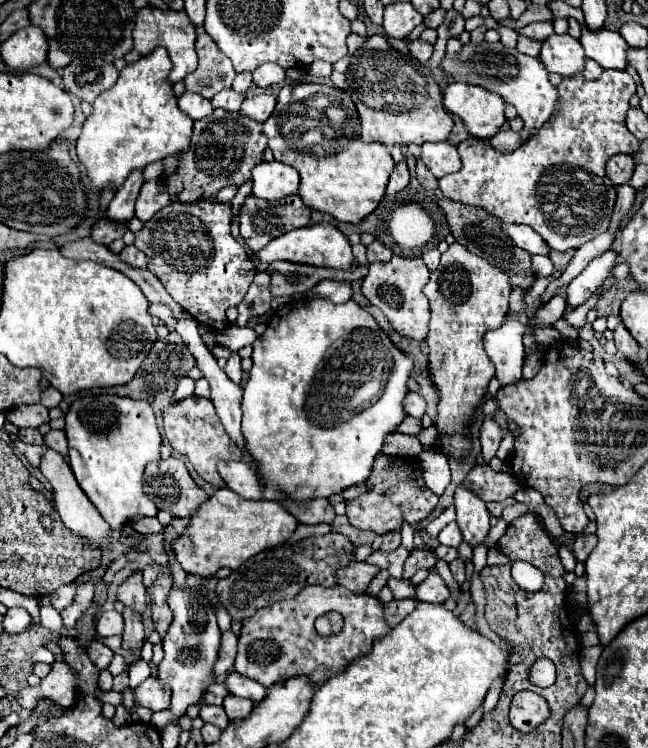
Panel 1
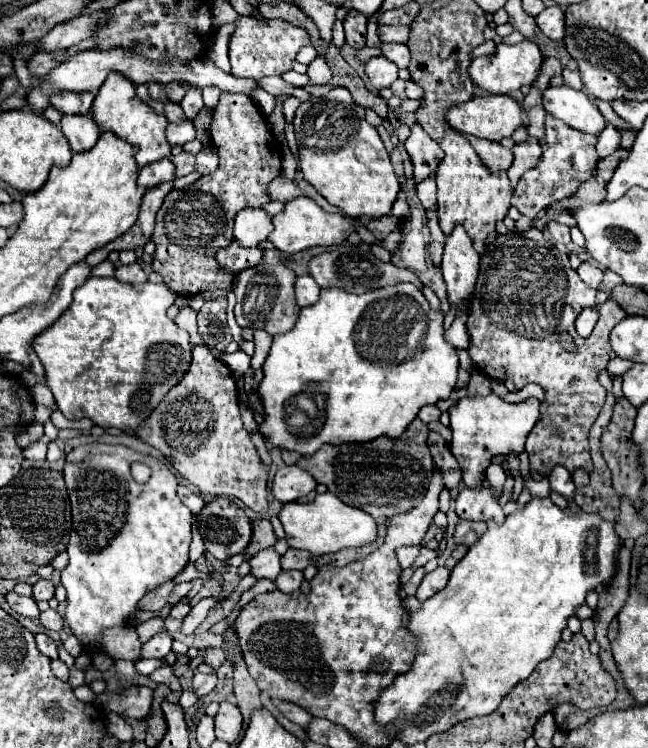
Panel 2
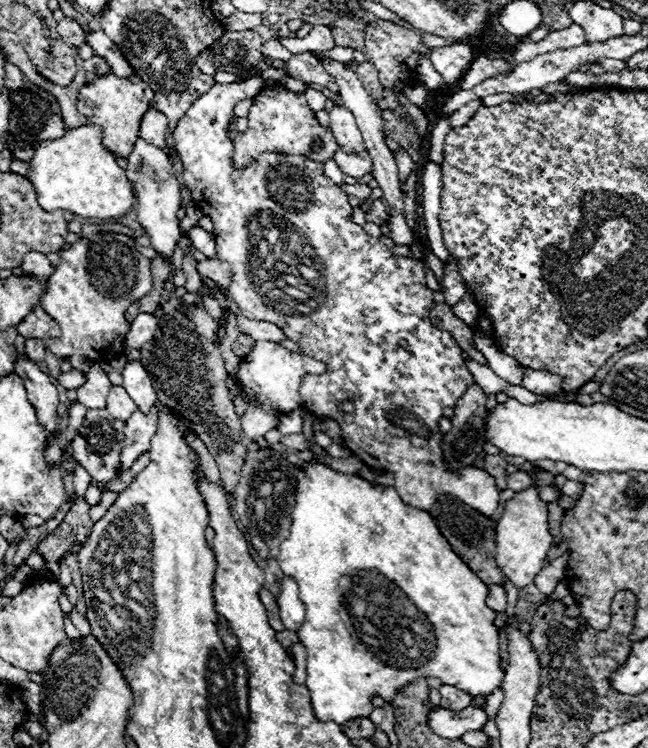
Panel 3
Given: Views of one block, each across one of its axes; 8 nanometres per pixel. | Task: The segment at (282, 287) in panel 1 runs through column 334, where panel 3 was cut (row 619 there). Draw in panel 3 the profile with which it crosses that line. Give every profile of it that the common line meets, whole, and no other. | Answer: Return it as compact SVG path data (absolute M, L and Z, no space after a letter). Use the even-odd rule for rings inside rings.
M260 590L260 600L262 604L266 606L268 610L268 620L270 620L270 626L276 630L276 632L282 632L284 626L282 626L282 620L280 620L280 614L278 614L278 604L276 604L276 598L274 594L270 594L268 590Z

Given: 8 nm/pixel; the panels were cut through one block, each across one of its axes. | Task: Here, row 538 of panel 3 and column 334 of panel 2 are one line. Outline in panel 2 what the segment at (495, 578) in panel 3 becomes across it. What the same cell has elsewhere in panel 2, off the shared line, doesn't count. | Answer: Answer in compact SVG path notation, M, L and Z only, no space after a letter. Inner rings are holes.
M416 418L406 430L408 432L404 436L412 436L410 440L390 440L382 436L366 444L326 444L314 456L298 460L296 466L306 470L318 484L324 484L344 504L372 514L372 518L378 522L388 520L394 514L416 508L422 502L432 478L432 456L426 446L430 432L428 426Z

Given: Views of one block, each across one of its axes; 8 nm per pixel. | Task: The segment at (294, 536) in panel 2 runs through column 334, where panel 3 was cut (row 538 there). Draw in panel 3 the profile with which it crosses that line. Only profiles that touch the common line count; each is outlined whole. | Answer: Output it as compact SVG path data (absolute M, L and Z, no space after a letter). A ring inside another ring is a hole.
M538 486L514 492L514 496L506 500L504 512L496 524L496 562L500 570L510 578L516 588L528 586L534 582L534 576L542 570L550 546L552 534L548 532L548 502L540 498Z

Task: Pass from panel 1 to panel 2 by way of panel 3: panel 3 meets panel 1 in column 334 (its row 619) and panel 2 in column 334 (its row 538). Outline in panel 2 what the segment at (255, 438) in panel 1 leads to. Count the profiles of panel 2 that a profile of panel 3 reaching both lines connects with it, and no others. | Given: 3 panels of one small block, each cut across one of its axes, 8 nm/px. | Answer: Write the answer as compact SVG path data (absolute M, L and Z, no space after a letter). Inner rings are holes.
M402 284L356 296L336 286L324 288L320 300L314 306L302 308L300 318L290 332L274 336L272 348L262 366L264 380L258 386L258 396L266 414L264 422L260 424L260 434L274 448L312 456L320 450L322 444L336 446L344 442L370 442L380 436L398 438L406 430L406 426L418 416L418 410L422 406L450 398L450 392L456 388L458 380L458 356L456 350L444 340L444 316L434 310L384 310L384 302L380 302L380 298L392 298L392 294L416 294L416 290L412 290L412 284ZM310 382L328 382L330 386L326 398L324 426L312 438L308 438L308 416L304 410L298 408L296 398L292 398Z

